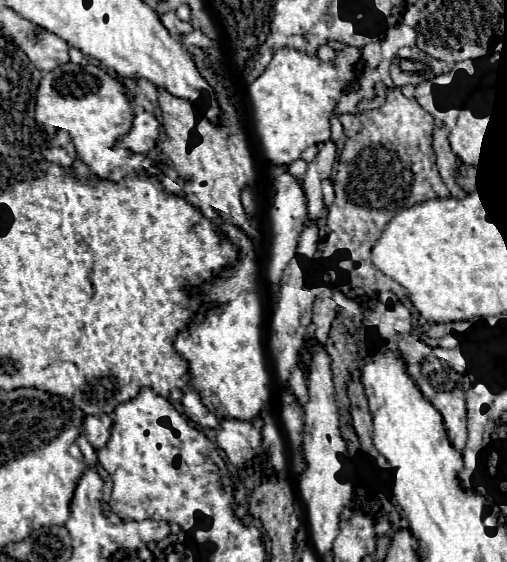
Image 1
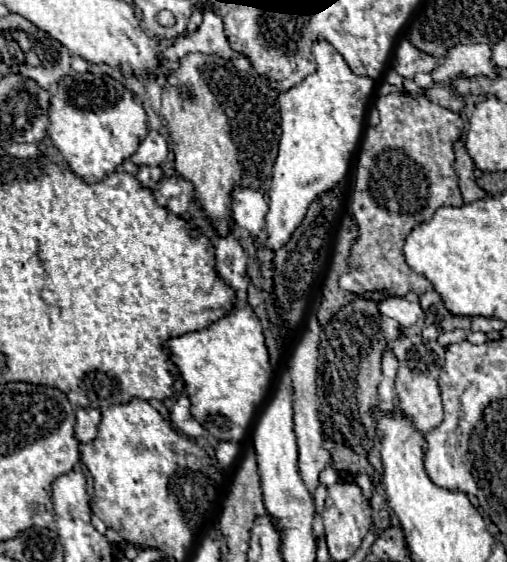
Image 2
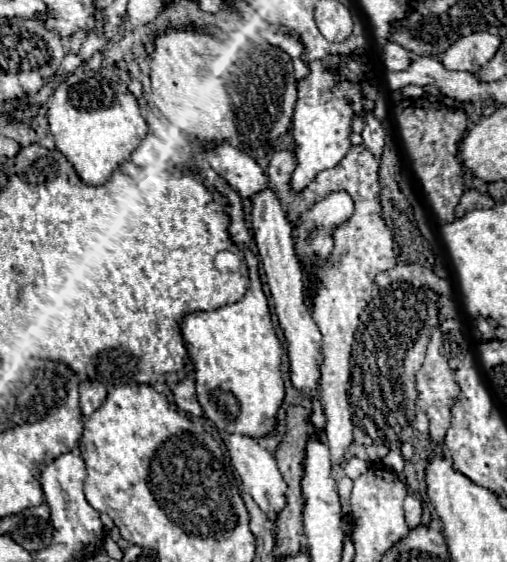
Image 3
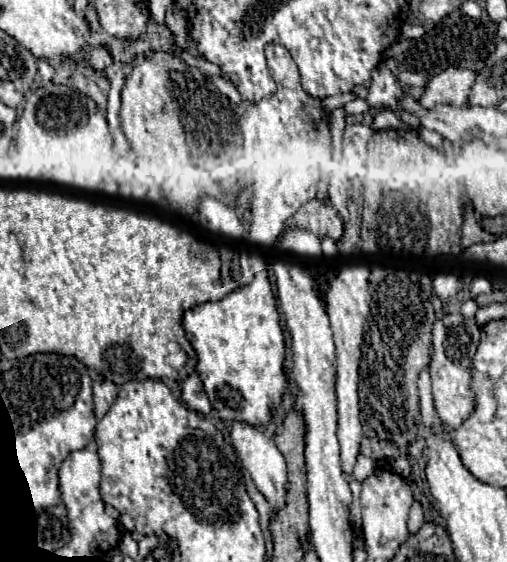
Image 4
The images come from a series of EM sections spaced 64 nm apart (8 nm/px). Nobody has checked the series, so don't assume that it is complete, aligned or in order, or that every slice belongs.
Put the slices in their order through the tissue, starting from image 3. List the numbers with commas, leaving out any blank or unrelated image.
3, 4, 2, 1

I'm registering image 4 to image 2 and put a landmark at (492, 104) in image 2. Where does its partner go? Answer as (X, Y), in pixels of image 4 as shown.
(477, 145)

